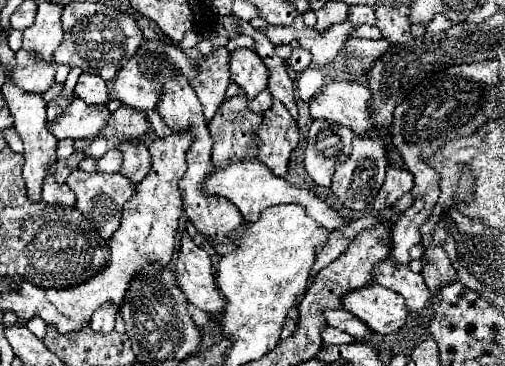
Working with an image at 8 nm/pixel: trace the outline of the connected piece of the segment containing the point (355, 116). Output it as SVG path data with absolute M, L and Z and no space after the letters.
M333 82L325 86L319 94L309 100L311 118L335 120L343 126L349 126L355 134L367 136L373 130L367 100L371 98L367 86L359 82Z

